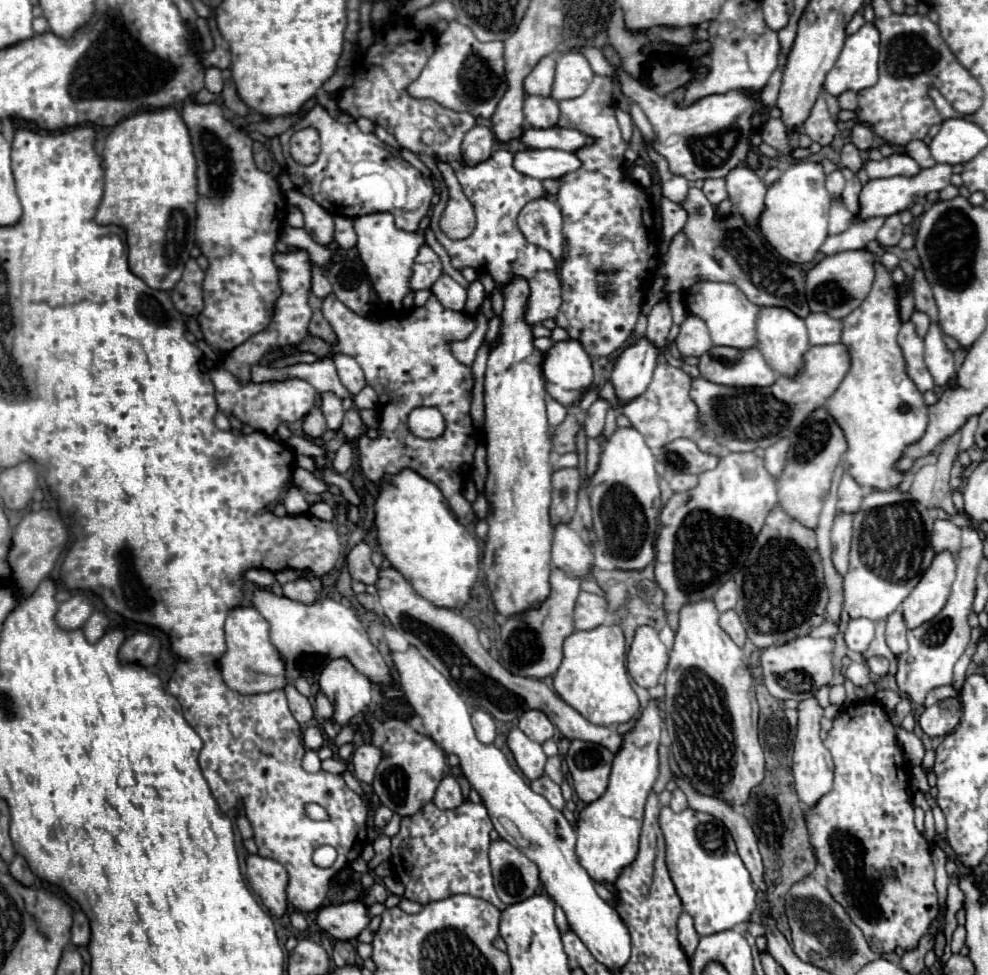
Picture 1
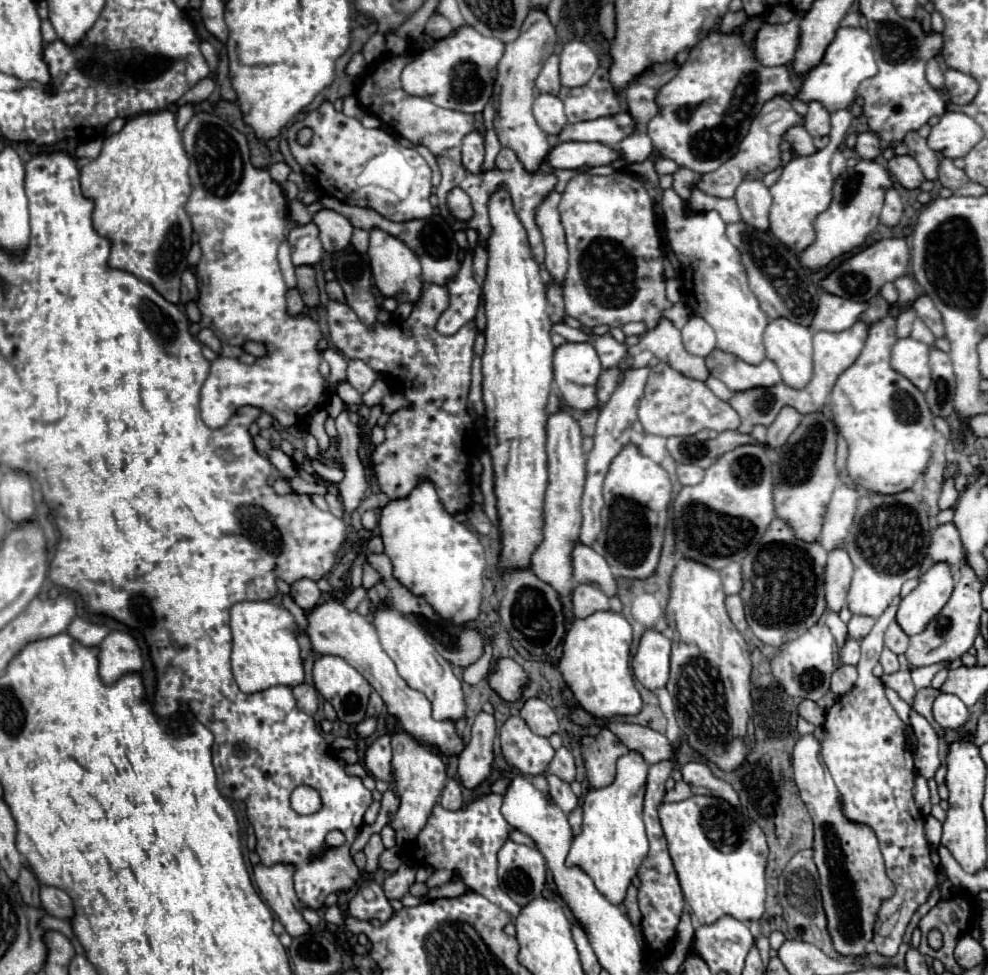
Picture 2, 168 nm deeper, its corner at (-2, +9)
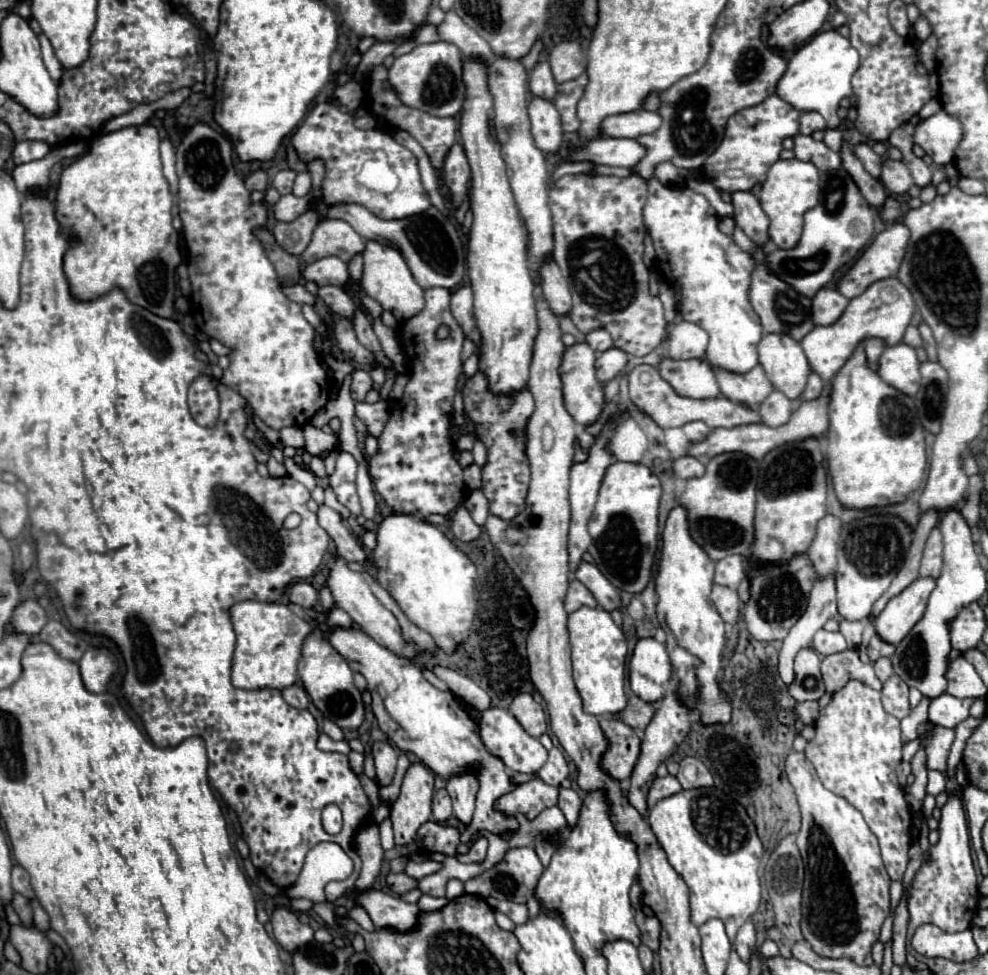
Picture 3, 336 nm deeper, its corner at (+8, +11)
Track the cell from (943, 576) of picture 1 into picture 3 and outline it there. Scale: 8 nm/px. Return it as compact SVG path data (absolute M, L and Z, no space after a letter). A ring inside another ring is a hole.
M919 577L897 597L893 597L889 605L885 605L885 609L881 611L881 617L877 617L875 621L877 635L885 643L897 645L909 633L909 629L923 617L933 587L935 579Z

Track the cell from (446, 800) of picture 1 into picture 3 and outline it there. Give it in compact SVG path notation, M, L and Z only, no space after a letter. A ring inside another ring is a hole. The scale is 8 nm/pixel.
M445 789L435 791L435 797L433 797L433 819L435 819L437 823L443 823L443 821L447 821L451 815L453 815L453 809L451 809L449 793L447 793Z

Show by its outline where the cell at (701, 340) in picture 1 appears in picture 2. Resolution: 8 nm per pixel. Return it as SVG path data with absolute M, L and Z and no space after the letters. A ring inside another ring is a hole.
M691 315L687 325L681 329L683 345L691 355L709 355L715 349L715 331L699 315Z

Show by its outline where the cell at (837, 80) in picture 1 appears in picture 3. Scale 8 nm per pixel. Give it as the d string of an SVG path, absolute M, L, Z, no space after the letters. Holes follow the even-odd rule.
M821 31L807 41L789 61L785 75L777 83L777 95L797 111L817 111L825 117L828 128L841 124L837 115L839 101L851 95L851 75L859 67L859 53L837 31Z

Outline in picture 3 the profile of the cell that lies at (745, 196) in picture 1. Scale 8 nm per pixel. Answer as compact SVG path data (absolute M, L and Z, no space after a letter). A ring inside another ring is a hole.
M749 191L733 193L735 221L743 229L743 233L759 247L765 249L769 243L769 217L759 205L759 199Z

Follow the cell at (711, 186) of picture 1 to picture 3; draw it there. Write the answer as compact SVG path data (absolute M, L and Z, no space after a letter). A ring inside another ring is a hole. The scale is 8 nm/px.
M769 95L763 103L737 111L727 121L721 145L703 165L705 177L721 191L751 191L757 183L765 181L767 169L779 159L783 137L795 137L799 133L799 117L801 113L777 95Z

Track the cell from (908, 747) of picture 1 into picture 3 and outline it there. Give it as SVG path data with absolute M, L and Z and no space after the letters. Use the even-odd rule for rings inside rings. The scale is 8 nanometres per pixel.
M845 649L841 653L827 655L821 661L821 673L823 673L827 693L839 691L851 679L859 679L859 681L863 681L865 685L869 685L877 691L881 689L881 681L877 679L877 675L873 671L873 665L863 663L855 649Z

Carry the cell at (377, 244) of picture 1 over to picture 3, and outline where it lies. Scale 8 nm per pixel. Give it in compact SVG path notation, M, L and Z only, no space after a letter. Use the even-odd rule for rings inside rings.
M367 241L367 247L363 251L363 263L365 269L363 269L361 287L369 297L379 301L383 309L391 311L397 317L397 321L407 321L425 307L425 299L423 299L425 291L415 283L403 255L395 247L387 247L377 241Z

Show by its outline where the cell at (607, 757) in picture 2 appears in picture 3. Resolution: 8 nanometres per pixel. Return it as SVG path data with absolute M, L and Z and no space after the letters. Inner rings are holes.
M599 717L599 723L611 741L611 749L603 755L603 769L617 781L627 781L641 753L641 739L635 731L613 717Z

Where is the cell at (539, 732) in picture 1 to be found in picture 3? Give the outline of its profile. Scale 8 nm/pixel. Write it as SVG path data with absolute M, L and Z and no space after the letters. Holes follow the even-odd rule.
M519 693L511 705L509 711L513 713L513 717L521 723L521 727L533 735L533 737L541 737L547 731L547 717L545 711L541 709L541 705L529 695L529 693Z

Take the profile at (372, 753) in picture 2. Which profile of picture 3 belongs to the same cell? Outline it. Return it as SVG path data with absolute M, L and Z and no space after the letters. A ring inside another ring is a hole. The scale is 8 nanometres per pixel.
M381 741L381 743L375 743L371 747L371 753L375 757L375 767L377 767L377 779L379 779L379 785L389 785L393 781L393 775L395 775L395 767L397 767L397 751Z

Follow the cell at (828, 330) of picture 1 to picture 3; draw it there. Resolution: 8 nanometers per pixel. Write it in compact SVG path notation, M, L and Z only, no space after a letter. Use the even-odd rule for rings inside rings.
M823 287L813 297L813 323L815 325L833 325L845 311L849 299L845 299L839 291Z

